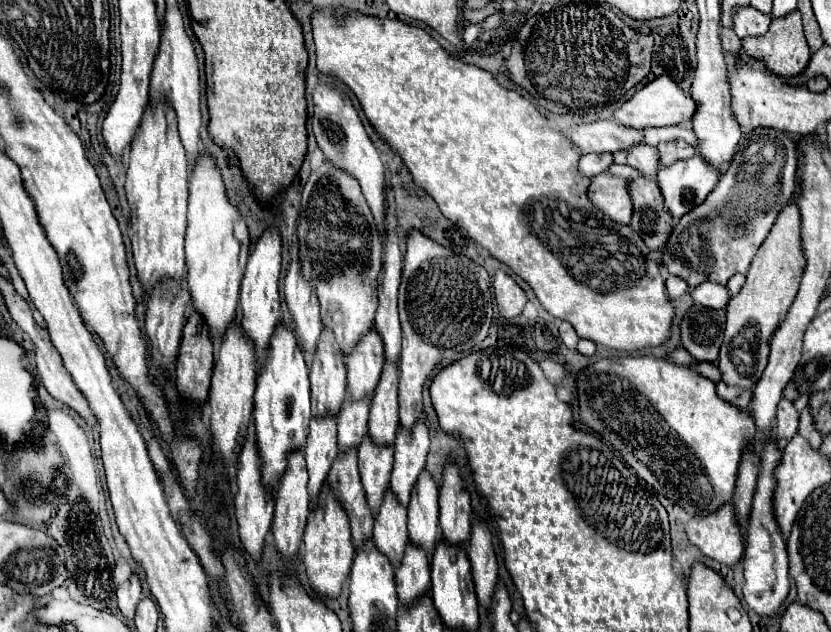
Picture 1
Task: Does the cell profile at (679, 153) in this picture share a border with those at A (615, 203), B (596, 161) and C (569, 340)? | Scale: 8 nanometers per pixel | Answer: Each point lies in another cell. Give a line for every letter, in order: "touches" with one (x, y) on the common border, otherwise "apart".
A: apart
B: apart
C: apart

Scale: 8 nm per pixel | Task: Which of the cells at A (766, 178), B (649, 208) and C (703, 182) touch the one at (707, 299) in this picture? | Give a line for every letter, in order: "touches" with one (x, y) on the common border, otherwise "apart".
A: touches (708, 281)
B: apart
C: apart

